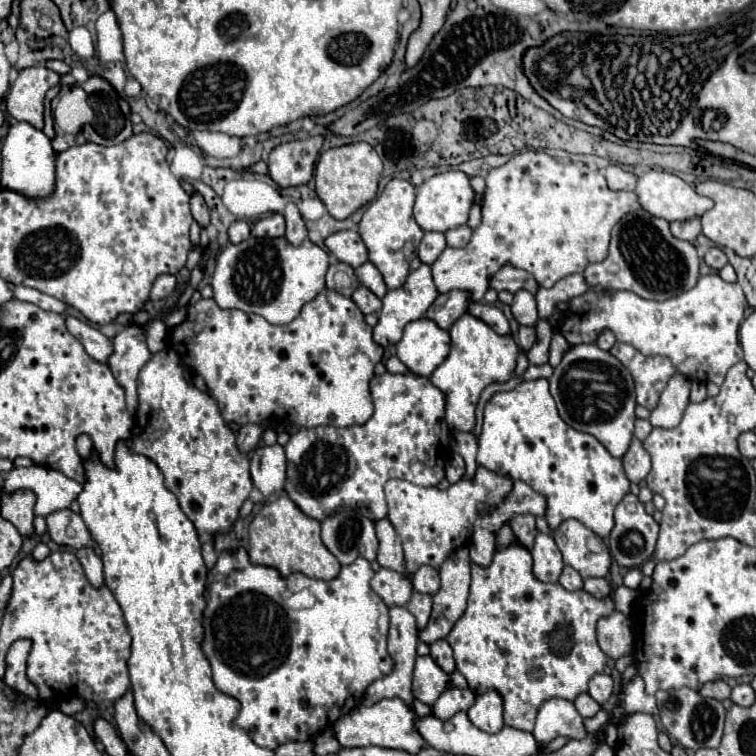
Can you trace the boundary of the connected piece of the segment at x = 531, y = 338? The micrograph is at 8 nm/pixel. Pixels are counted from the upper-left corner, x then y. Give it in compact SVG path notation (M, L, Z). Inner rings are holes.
M519 327L517 333L517 343L523 351L529 351L531 345L535 343L535 327Z

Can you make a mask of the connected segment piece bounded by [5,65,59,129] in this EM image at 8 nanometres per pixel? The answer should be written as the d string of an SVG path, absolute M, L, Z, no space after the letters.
M43 65L19 71L5 97L7 113L17 121L27 121L33 127L43 127L43 97L49 87L59 83L59 75Z

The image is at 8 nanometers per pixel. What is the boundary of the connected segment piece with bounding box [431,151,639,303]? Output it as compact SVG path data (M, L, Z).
M525 151L511 157L505 165L495 167L487 175L487 189L483 199L483 221L473 231L467 247L455 249L447 247L437 261L431 265L433 281L439 293L449 293L451 289L471 291L473 301L483 301L489 287L489 279L505 265L511 263L519 269L529 271L541 287L553 287L559 279L581 273L589 263L603 261L607 257L609 235L613 225L629 211L639 209L635 193L611 191L601 173L591 171L583 163L559 163L543 151Z

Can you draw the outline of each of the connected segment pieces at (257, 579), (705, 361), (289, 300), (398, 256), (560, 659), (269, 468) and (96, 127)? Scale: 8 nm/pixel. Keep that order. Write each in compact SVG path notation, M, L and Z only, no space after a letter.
M243 547L233 549L233 551L221 551L219 559L215 563L213 569L209 569L207 573L207 589L205 589L205 609L203 609L203 643L201 649L207 657L207 661L211 663L213 669L213 683L217 689L221 689L223 693L235 697L241 703L241 713L237 715L237 719L233 721L237 727L245 729L249 733L249 737L267 749L277 749L279 745L283 745L285 741L309 741L315 735L319 735L325 727L333 725L329 721L328 716L343 716L351 711L353 707L357 707L363 699L365 689L389 675L393 671L393 659L387 653L387 631L389 631L389 607L381 601L381 597L377 597L377 593L373 593L369 581L373 577L373 569L369 565L369 561L365 561L365 557L357 557L357 561L353 561L347 567L341 567L339 575L331 581L323 581L323 579L309 579L303 573L291 573L291 575L281 575L279 569L275 567L265 567L265 565L253 565L249 561L249 555Z
M719 275L699 277L699 281L693 289L689 289L677 297L671 297L663 303L641 299L631 291L613 291L609 295L609 293L601 291L599 287L591 287L587 293L571 299L569 309L565 313L567 319L561 325L561 333L571 345L579 345L579 343L595 343L603 329L611 329L615 333L617 341L633 345L643 355L667 357L681 375L689 377L693 381L703 381L703 383L713 381L715 385L721 385L725 381L729 367L733 367L735 363L739 363L743 359L743 349L741 349L741 341L739 341L739 325L743 321L745 307L747 307L747 299L743 295L741 285L727 283Z
M249 237L237 245L227 245L217 257L213 275L213 299L223 309L241 309L245 313L257 313L273 325L291 323L301 307L309 303L323 287L329 267L329 255L309 239L299 247L289 245L285 237L257 239Z
M391 179L383 193L371 201L369 209L365 211L359 233L363 243L369 249L369 261L381 271L389 289L397 289L405 283L409 275L409 255L417 251L423 229L413 219L413 203L415 203L415 185L405 179Z
M511 545L493 555L491 567L483 569L471 565L471 591L465 613L459 617L447 643L455 653L457 671L467 679L469 689L479 695L489 689L501 693L505 701L505 725L531 731L535 725L537 709L543 701L561 697L575 701L579 693L587 691L593 675L601 673L607 665L607 655L599 649L595 639L595 625L601 617L613 613L611 597L595 599L587 591L569 593L559 583L543 583L533 577L533 559L525 547Z
M281 445L257 447L251 455L251 479L253 485L265 495L281 493L285 487L287 459Z
M93 75L81 87L89 93L95 119L91 125L85 125L81 135L87 141L99 145L115 145L133 135L129 119L129 103L123 101L115 91L111 93L109 81Z

